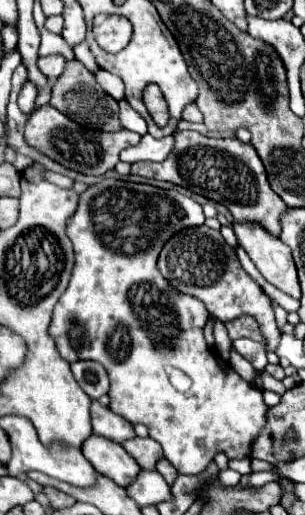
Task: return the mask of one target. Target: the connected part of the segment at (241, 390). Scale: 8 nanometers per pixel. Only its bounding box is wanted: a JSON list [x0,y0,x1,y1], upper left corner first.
[50,178,268,474]

